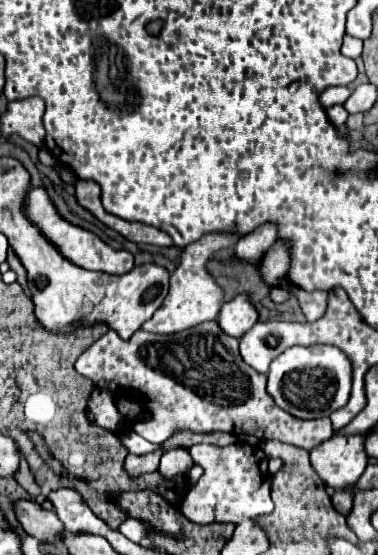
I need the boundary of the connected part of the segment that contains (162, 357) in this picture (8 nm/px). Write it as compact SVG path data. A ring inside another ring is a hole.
M215 321L175 335L155 335L139 329L129 341L109 331L77 359L75 369L111 393L135 393L135 403L139 403L139 397L151 397L147 401L151 417L133 425L133 431L149 443L161 445L177 431L227 431L277 439L311 451L319 441L333 435L329 417L301 421L279 409L265 391L267 375L257 373L241 359L239 341L227 337ZM201 401L211 401L217 407L201 407Z

